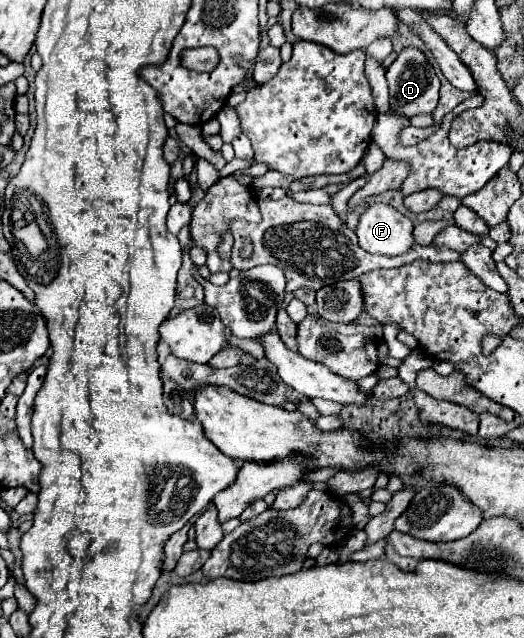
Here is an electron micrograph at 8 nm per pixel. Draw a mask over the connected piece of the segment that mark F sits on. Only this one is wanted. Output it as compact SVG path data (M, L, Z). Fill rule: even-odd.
M374 203L360 215L356 235L368 253L402 255L414 243L412 227L412 221L392 205Z

